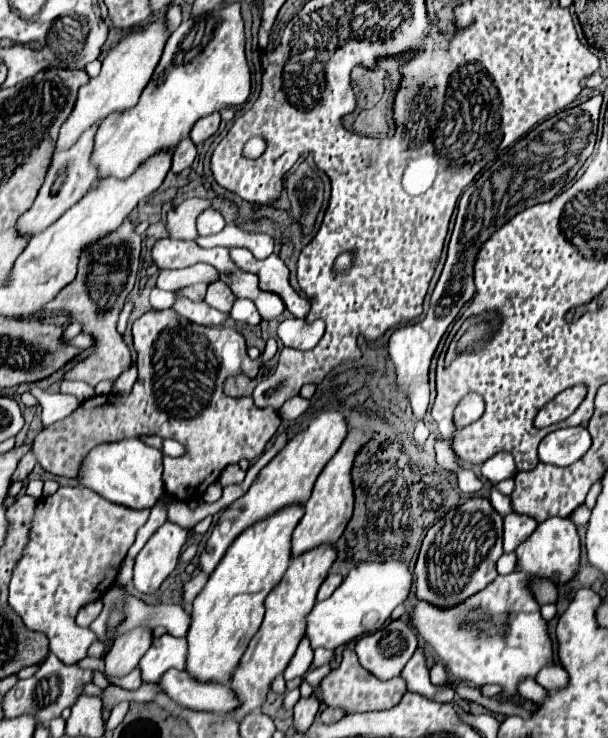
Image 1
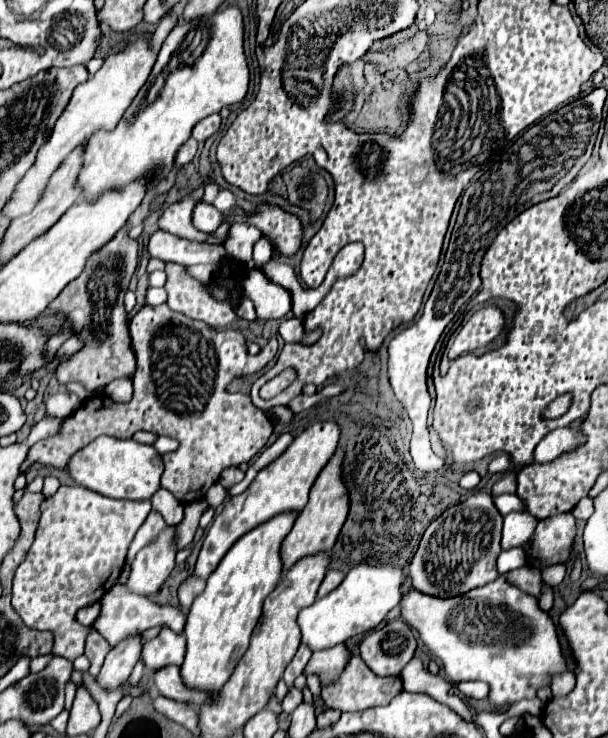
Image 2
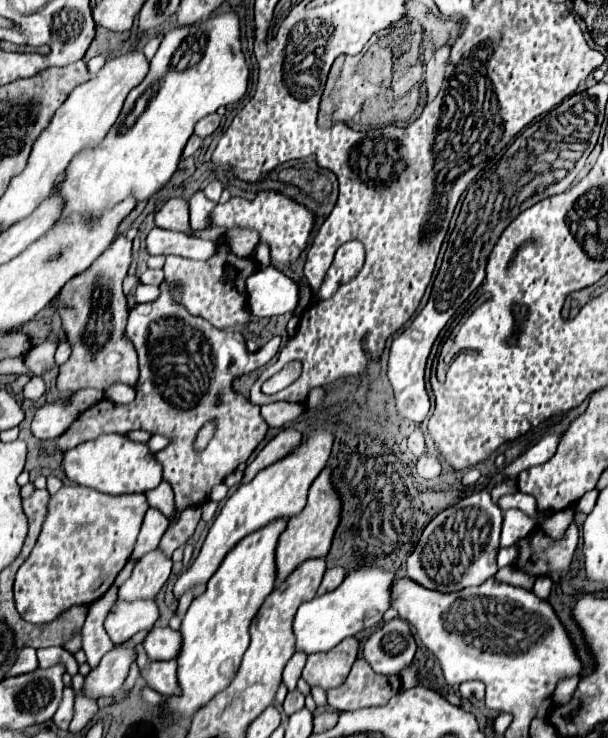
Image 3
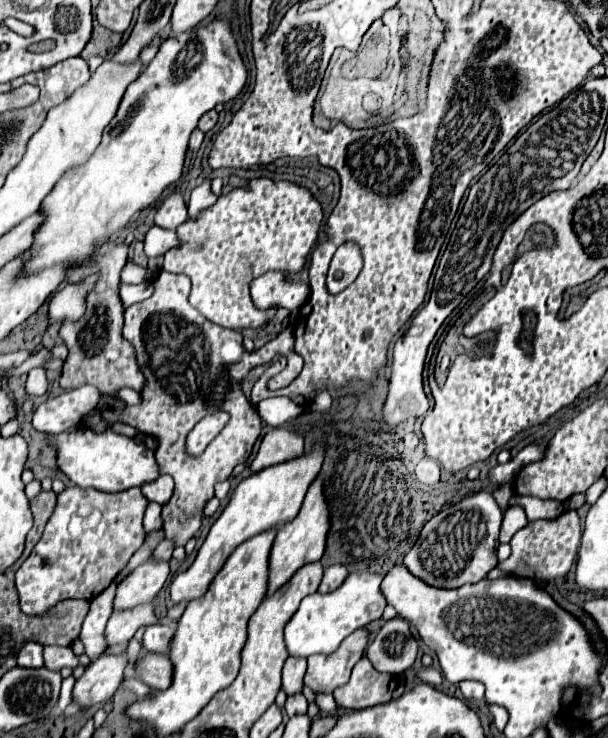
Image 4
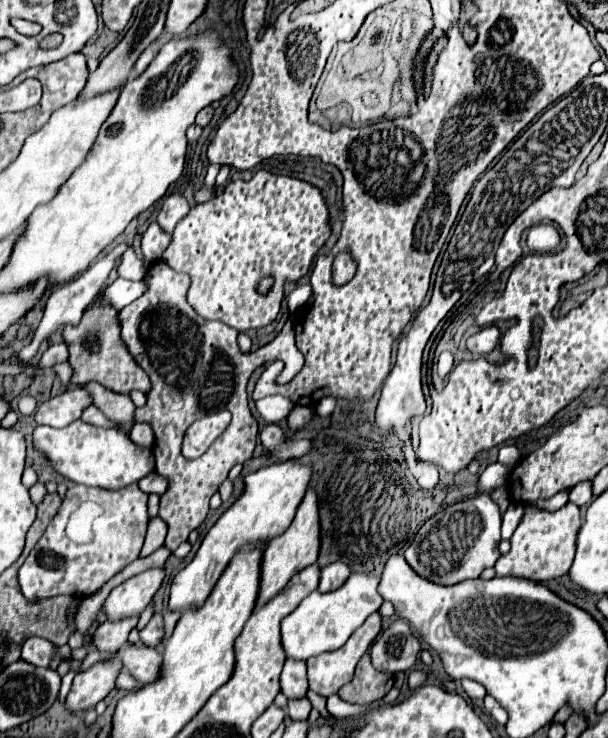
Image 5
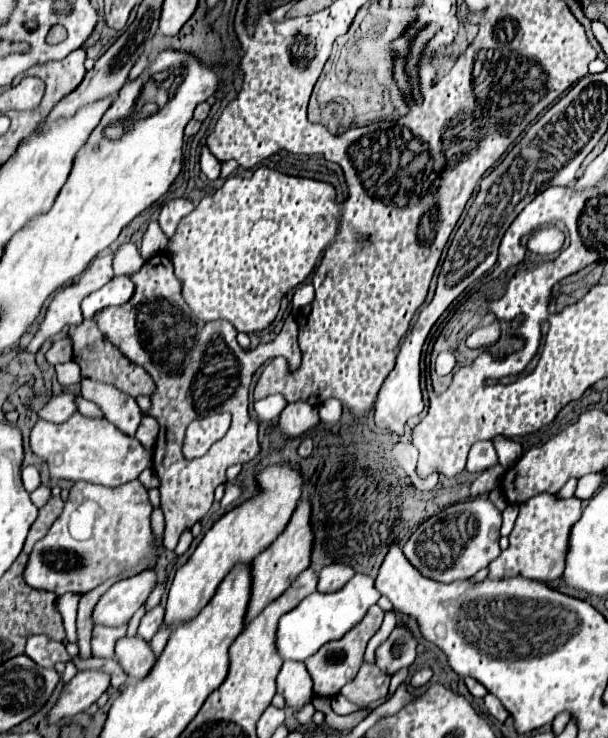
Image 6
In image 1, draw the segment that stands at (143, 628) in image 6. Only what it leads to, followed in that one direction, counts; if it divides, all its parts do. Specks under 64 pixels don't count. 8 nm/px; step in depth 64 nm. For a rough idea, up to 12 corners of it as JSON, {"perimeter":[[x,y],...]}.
{"perimeter":[[154,638],[140,660],[142,682],[186,668],[186,638]]}

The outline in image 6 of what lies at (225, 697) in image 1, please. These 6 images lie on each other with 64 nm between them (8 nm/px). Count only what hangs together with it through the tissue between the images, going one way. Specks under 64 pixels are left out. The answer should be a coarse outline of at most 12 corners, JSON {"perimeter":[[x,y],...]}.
{"perimeter":[[126,636],[116,660],[130,678],[142,680],[156,656],[148,642]]}

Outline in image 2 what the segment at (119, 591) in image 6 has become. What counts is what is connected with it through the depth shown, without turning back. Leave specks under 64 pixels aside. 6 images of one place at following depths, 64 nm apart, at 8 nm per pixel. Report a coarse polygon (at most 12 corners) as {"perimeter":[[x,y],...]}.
{"perimeter":[[176,528],[136,554],[126,586],[156,594],[176,564]]}

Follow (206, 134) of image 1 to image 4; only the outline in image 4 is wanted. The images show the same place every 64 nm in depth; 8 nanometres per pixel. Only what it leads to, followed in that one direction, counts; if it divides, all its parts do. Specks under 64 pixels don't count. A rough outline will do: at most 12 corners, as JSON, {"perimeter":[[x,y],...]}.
{"perimeter":[[210,110],[200,118],[198,128],[206,134],[216,126],[218,112]]}

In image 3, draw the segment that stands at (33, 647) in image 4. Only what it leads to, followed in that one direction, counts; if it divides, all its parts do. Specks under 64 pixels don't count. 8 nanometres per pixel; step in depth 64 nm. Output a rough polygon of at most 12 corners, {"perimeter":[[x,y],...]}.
{"perimeter":[[24,648],[14,662],[10,676],[34,672],[38,668],[36,650]]}

